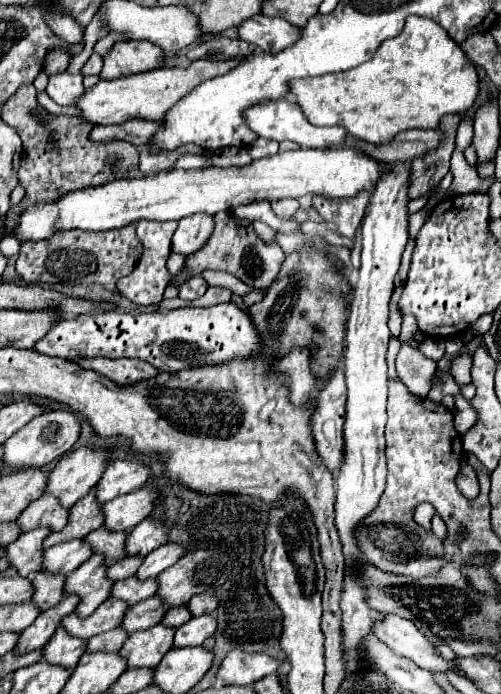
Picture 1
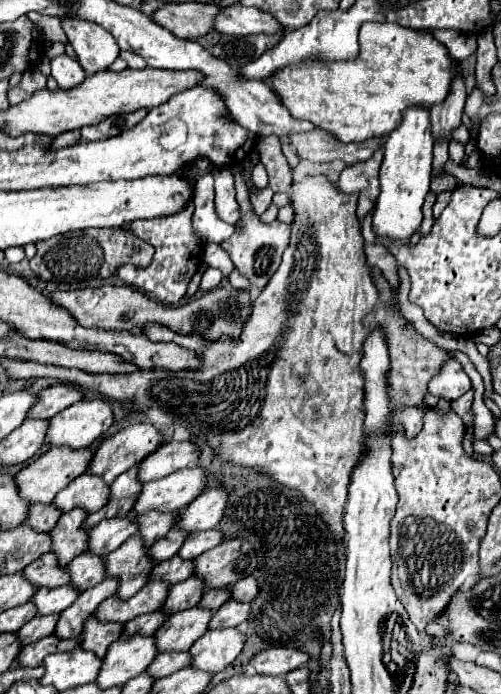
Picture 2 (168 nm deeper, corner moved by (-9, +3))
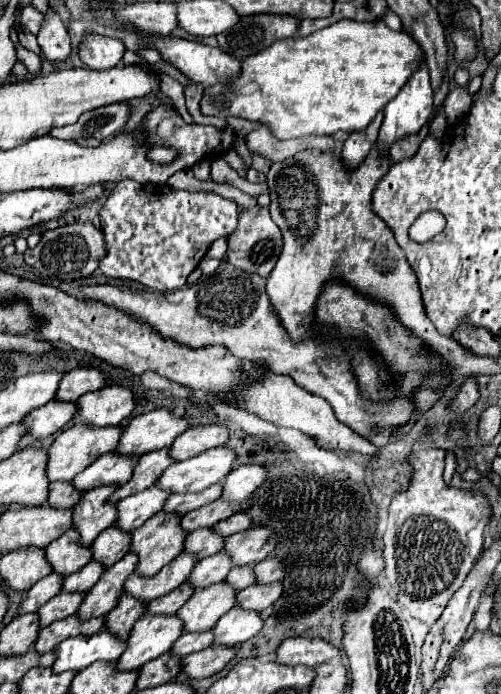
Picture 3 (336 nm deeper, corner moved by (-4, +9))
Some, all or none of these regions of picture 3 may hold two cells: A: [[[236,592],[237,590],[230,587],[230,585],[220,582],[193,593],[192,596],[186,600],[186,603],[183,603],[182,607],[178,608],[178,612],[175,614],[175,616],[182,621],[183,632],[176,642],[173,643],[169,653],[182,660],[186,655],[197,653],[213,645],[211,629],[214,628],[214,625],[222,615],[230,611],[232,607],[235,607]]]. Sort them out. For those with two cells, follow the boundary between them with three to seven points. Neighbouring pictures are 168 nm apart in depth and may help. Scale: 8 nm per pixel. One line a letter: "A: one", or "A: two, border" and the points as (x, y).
A: two, border (210, 631), (196, 632), (183, 632)

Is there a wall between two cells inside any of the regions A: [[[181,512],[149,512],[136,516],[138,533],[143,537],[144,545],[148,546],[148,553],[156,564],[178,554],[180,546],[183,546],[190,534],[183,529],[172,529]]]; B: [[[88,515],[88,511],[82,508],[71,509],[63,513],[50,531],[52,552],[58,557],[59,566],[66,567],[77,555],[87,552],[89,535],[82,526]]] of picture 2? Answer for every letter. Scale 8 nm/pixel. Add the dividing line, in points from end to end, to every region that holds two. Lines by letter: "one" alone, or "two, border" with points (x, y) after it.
A: two, border (172, 529), (160, 538), (148, 548)
B: one

